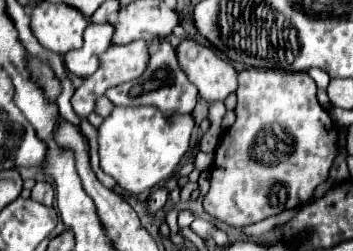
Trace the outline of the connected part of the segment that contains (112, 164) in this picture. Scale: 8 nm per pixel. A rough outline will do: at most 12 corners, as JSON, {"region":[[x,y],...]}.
{"region":[[114,107],[100,167],[128,193],[172,177],[194,117]]}

